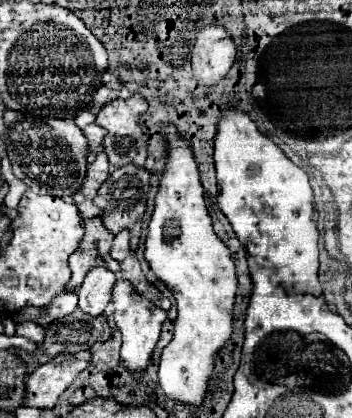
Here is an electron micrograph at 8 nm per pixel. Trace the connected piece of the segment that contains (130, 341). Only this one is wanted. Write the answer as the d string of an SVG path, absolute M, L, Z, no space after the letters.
M117 280L115 288L113 288L113 304L115 304L115 324L123 334L123 346L121 346L121 360L123 366L135 376L135 380L141 378L141 374L145 372L145 368L149 366L151 354L155 350L155 344L159 340L159 332L161 332L161 324L167 318L167 312L163 312L159 306L155 306L153 302L147 302L147 298L141 298L139 294L133 292L131 284L125 280Z

